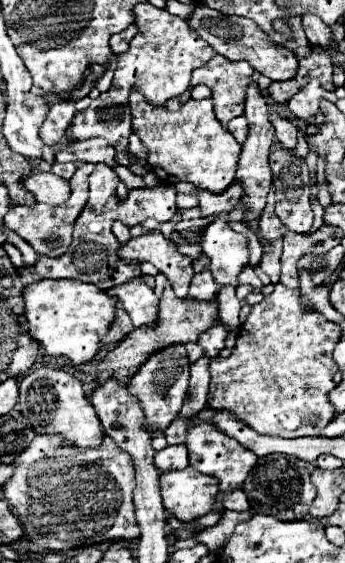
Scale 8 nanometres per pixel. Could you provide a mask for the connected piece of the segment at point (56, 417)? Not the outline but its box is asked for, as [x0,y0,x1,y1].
[19,366,105,448]

